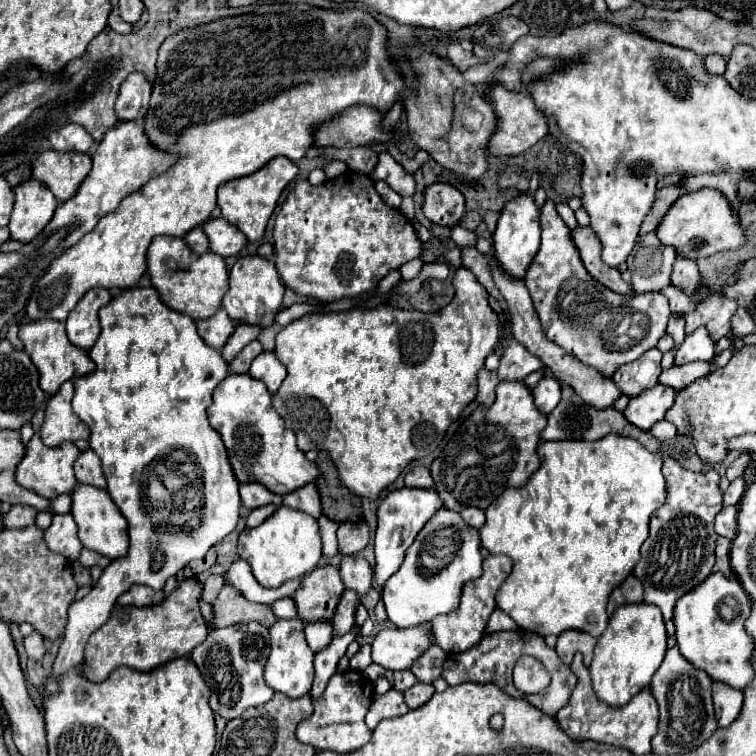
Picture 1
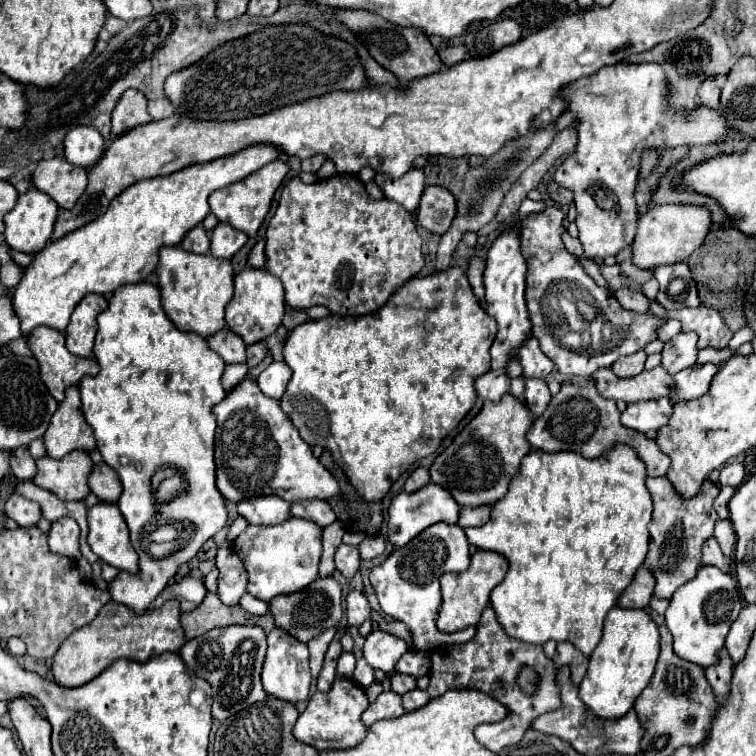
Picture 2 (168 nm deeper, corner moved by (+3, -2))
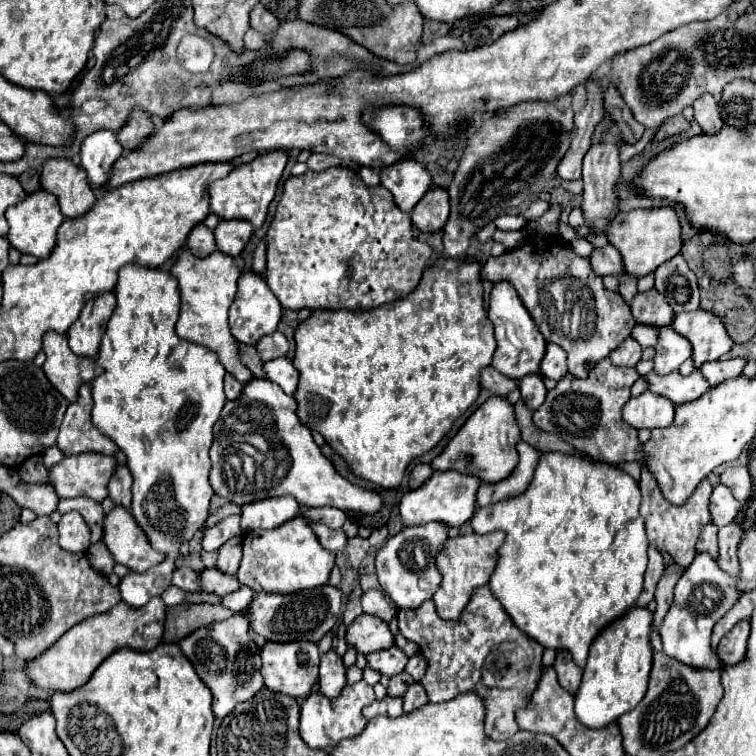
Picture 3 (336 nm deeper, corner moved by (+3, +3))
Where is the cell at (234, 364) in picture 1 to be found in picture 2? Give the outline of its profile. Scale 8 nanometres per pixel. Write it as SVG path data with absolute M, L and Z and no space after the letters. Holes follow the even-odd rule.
M255 342L255 344L247 346L247 366L255 368L267 354L269 354L269 348L265 342Z

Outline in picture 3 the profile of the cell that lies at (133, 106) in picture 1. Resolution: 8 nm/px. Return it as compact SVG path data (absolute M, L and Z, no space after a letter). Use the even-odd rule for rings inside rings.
M135 107L131 109L131 115L127 117L125 125L117 133L117 141L125 151L131 151L131 149L137 149L153 133L153 129L155 129L155 123L149 117L149 113Z

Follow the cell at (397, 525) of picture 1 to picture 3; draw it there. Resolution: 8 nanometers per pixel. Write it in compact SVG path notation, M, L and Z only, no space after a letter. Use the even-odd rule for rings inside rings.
M435 471L425 485L419 489L413 489L403 495L399 503L399 513L403 527L413 527L413 525L425 525L429 521L441 521L449 527L461 527L465 521L473 517L475 511L475 493L479 487L477 477L463 477L461 473L455 471Z

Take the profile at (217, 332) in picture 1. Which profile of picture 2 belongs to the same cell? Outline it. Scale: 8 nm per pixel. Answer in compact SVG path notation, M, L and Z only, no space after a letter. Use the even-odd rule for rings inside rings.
M223 328L211 338L207 338L207 344L211 350L215 350L225 360L225 364L245 364L247 362L245 342L239 340L239 336L233 334L229 328Z

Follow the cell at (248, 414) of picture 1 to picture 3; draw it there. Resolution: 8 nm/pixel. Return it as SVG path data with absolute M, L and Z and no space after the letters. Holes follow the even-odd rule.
M251 379L241 395L233 401L227 401L219 421L215 423L215 435L213 435L213 445L211 445L211 473L209 481L213 491L235 503L235 505L245 505L251 501L259 499L269 499L269 497L281 497L281 495L291 495L297 499L301 507L339 507L343 511L355 511L355 513L375 513L381 509L383 499L377 491L357 487L349 483L345 477L341 477L329 459L323 457L319 447L315 445L311 431L299 423L297 419L297 403L293 397L285 395L279 385L267 381L267 379ZM237 445L243 447L243 453L237 453Z

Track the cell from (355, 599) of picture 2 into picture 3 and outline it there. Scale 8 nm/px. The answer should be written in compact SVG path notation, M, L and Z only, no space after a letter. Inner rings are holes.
M373 589L361 595L361 607L363 607L363 613L381 617L387 623L397 615L397 607L393 607L381 591L373 591Z

